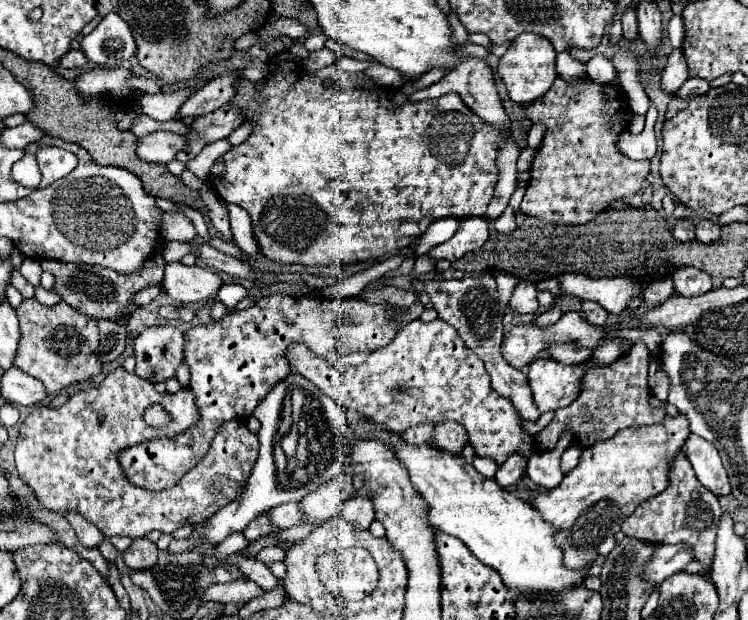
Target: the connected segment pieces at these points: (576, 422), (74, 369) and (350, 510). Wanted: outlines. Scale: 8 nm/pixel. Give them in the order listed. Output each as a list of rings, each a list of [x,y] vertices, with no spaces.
[[[640,343],[640,349],[628,351],[622,359],[614,361],[608,367],[598,367],[592,365],[590,361],[584,363],[586,377],[584,377],[584,389],[578,395],[578,399],[556,411],[556,417],[550,425],[542,429],[540,435],[536,435],[538,449],[542,451],[552,451],[558,443],[560,431],[570,427],[576,435],[576,443],[582,447],[594,445],[598,441],[608,439],[610,435],[632,427],[632,425],[650,425],[658,423],[666,417],[664,409],[654,409],[650,407],[650,387],[648,387],[648,363],[650,363],[650,351],[644,343]]]
[[[26,299],[18,307],[18,321],[22,339],[14,365],[42,381],[50,395],[60,393],[72,383],[92,379],[102,371],[102,361],[96,355],[100,345],[96,319],[86,317],[78,309],[72,309],[68,303],[44,307],[36,299]]]
[[[354,497],[344,503],[342,507],[342,517],[354,527],[354,529],[368,529],[370,523],[376,519],[374,517],[374,505],[370,499],[364,497]]]

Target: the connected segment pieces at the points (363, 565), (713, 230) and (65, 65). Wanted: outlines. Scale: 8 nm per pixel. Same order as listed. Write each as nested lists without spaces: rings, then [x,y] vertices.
[[[354,543],[354,547],[346,547],[346,549],[332,549],[332,551],[326,551],[322,553],[322,557],[316,557],[316,563],[318,558],[318,565],[320,565],[320,576],[319,572],[316,569],[316,573],[318,573],[318,579],[336,595],[336,597],[342,597],[342,599],[350,599],[350,601],[360,601],[360,599],[366,599],[372,591],[374,591],[374,587],[376,587],[376,583],[378,583],[378,569],[376,569],[376,565],[374,565],[374,559],[370,557],[370,551],[365,548],[365,543]]]
[[[700,221],[696,225],[696,239],[702,243],[714,243],[720,239],[720,229],[712,221]]]
[[[70,49],[70,51],[58,61],[58,67],[60,67],[60,69],[76,69],[76,67],[86,67],[86,65],[88,65],[88,61],[84,59],[82,51],[78,51],[78,49]]]

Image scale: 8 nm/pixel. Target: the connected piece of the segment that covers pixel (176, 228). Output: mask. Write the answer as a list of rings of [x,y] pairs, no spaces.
[[[164,211],[160,233],[166,241],[192,241],[196,239],[196,229],[192,221],[182,211]]]

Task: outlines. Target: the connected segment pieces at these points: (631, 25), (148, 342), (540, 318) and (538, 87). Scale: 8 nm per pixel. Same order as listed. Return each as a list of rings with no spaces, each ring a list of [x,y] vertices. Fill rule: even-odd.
[[[628,9],[628,11],[624,13],[622,37],[624,37],[626,41],[636,41],[636,37],[638,37],[638,25],[636,25],[636,13],[634,13],[634,9]]]
[[[148,327],[134,341],[136,375],[162,383],[174,377],[184,359],[184,333],[178,327]]]
[[[556,305],[556,307],[548,309],[548,311],[546,311],[546,313],[542,313],[542,315],[536,315],[534,323],[536,323],[536,325],[552,325],[554,321],[558,321],[558,319],[560,319],[560,315],[562,315],[562,311],[560,311],[560,307]]]
[[[522,33],[512,41],[508,51],[500,57],[498,75],[502,77],[512,101],[522,103],[522,105],[532,103],[540,99],[552,87],[558,75],[556,73],[556,51],[550,45],[550,41],[546,41],[546,37],[538,37],[534,33]]]

